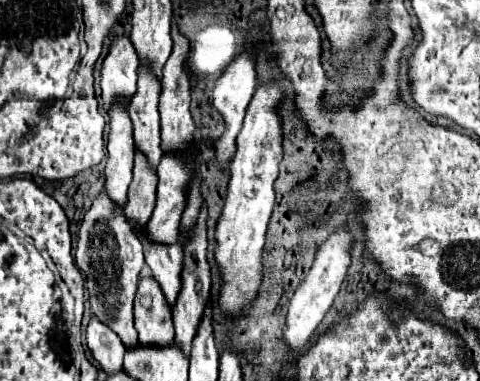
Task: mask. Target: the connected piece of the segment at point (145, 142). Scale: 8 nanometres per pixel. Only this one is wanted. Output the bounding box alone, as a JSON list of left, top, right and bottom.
[129,65,163,169]

